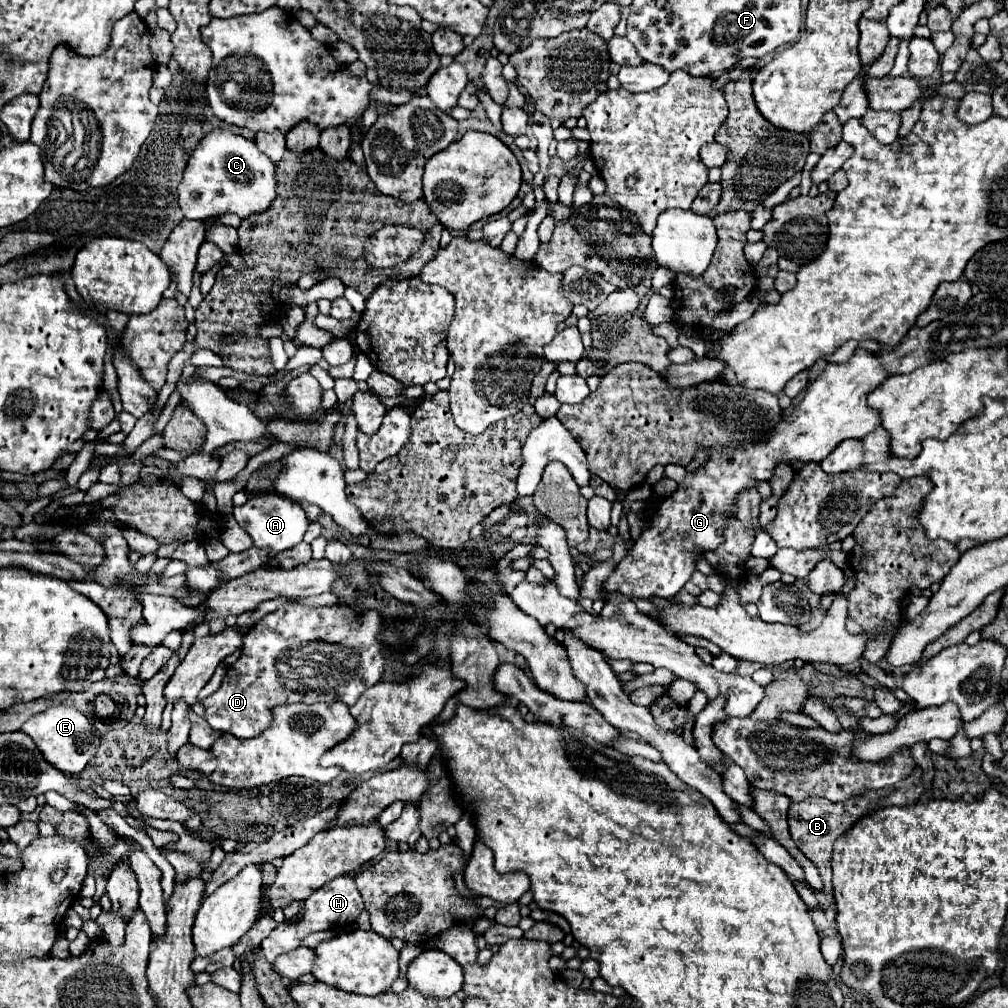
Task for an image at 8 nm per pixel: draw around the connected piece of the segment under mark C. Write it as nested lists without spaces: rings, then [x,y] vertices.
[[[213,129],[189,155],[183,179],[177,187],[179,207],[187,219],[205,219],[227,211],[245,219],[251,213],[265,211],[275,199],[275,165],[247,139],[229,129]]]

